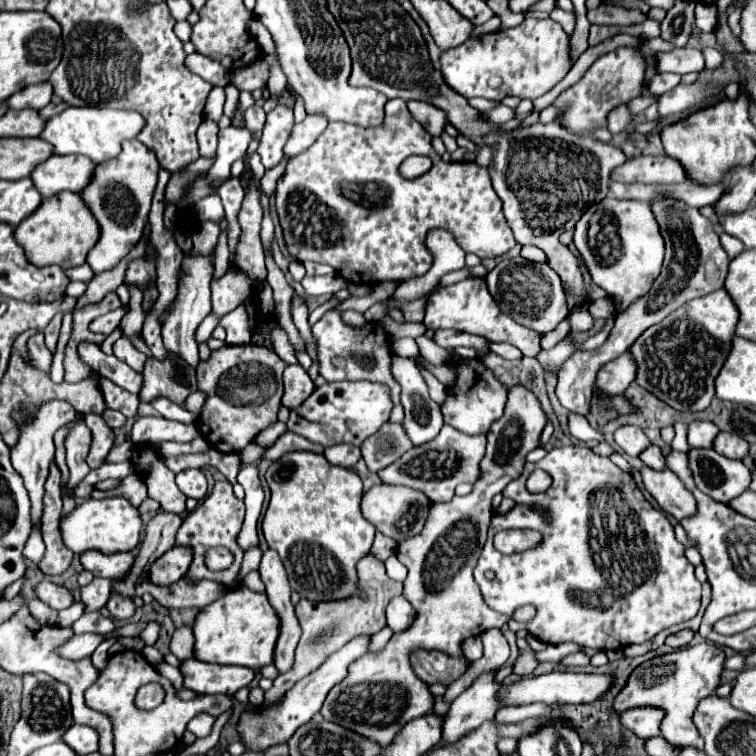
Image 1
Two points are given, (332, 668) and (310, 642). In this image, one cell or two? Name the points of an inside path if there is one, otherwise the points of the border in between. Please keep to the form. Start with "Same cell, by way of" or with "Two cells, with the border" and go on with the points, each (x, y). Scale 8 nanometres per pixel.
Two cells, with the border (295, 686), (302, 678), (314, 673), (334, 652), (341, 650), (342, 646), (358, 637)

